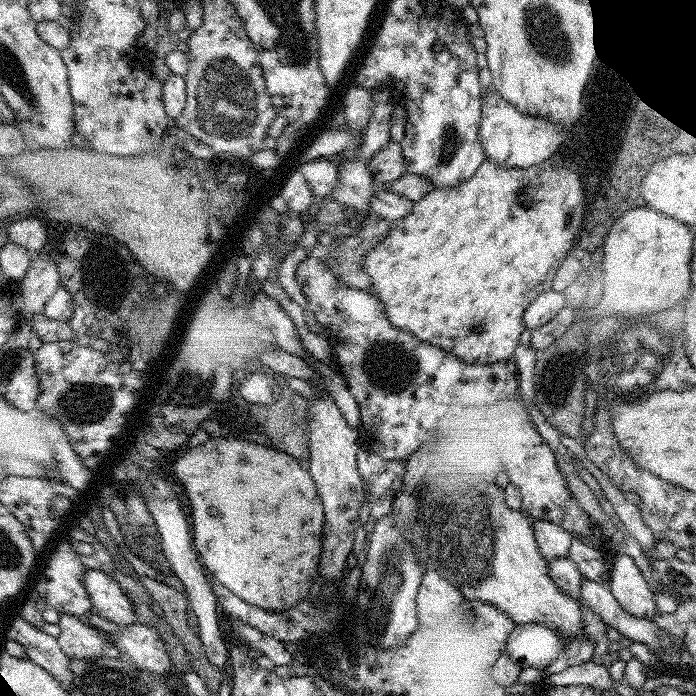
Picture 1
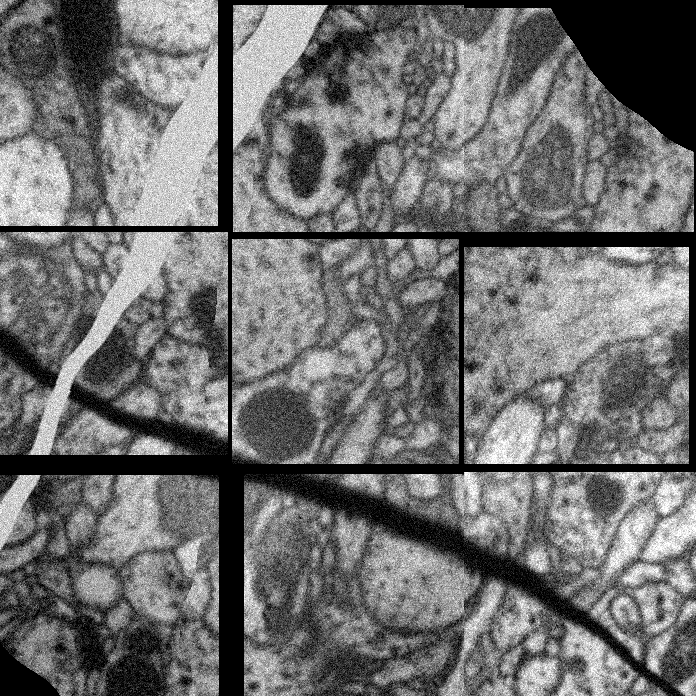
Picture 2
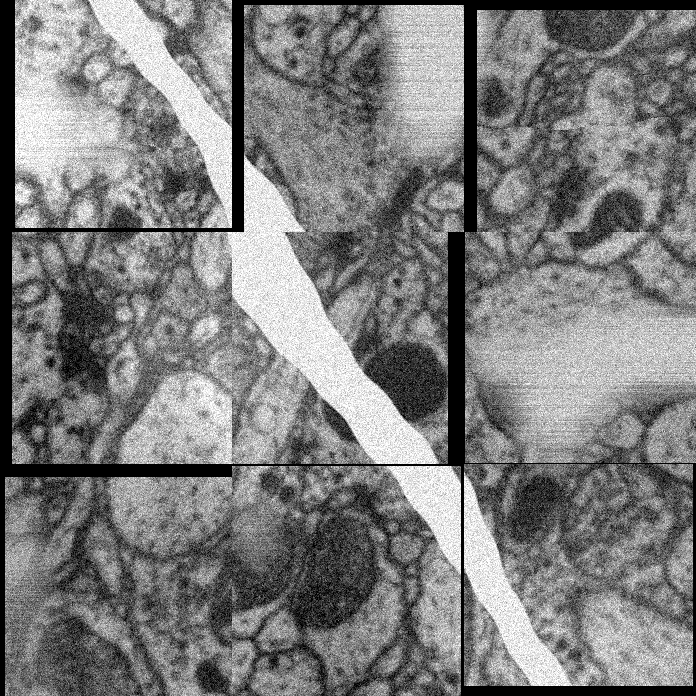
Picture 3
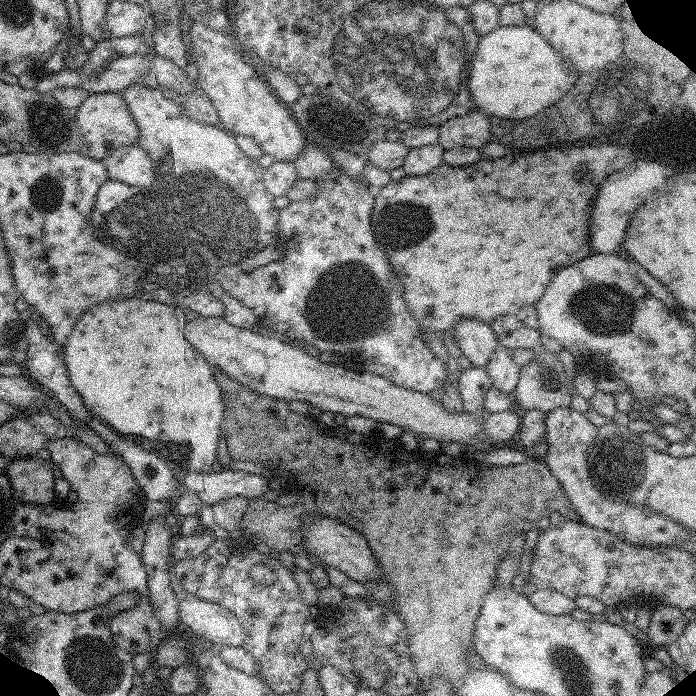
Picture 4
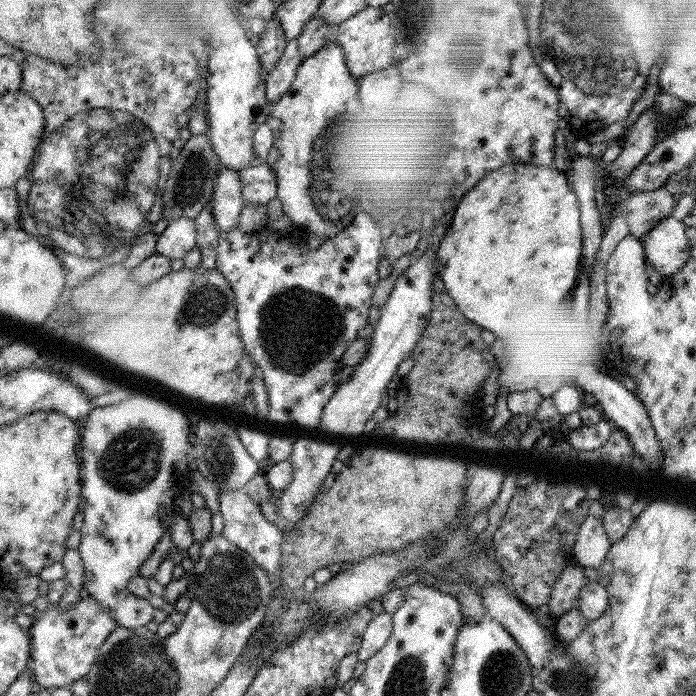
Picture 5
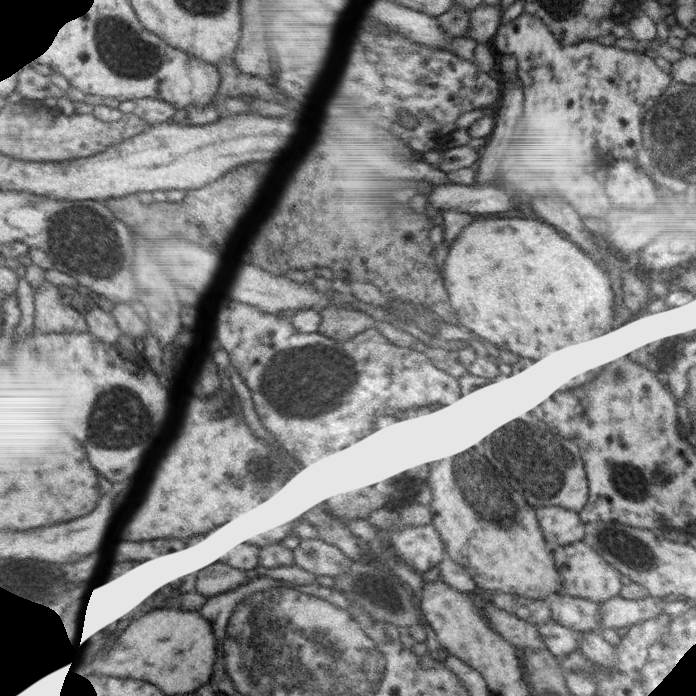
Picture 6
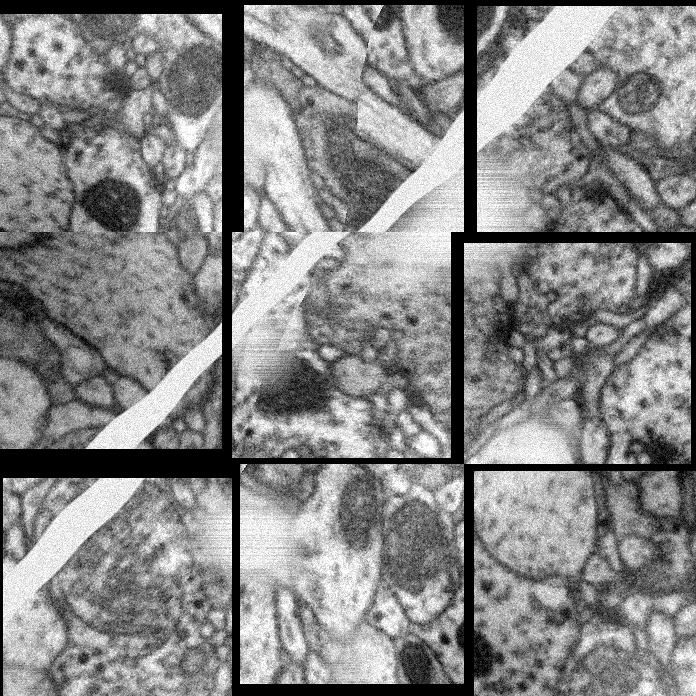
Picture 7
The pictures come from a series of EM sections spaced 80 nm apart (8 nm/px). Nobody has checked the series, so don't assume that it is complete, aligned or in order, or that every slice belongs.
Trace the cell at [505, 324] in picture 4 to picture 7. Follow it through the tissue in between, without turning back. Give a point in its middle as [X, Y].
[192, 252]

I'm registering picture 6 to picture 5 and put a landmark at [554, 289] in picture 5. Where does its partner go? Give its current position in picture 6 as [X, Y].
[522, 230]

